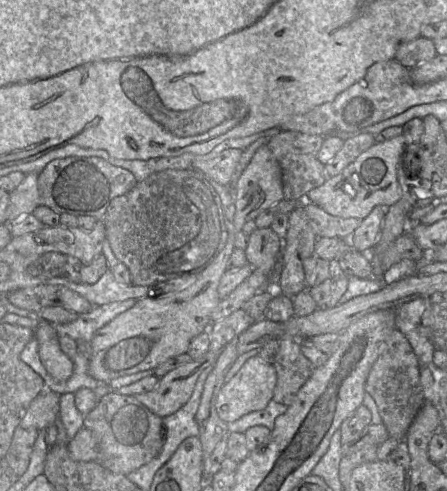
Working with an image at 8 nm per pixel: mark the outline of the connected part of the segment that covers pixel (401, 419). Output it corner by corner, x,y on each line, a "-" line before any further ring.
397,328
390,336
386,350
376,364
367,386
379,408
382,423
393,438
408,434
419,413
427,403
422,383
422,365
406,335

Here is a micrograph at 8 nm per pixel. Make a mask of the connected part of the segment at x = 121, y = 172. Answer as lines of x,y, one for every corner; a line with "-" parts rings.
99,157
56,159
39,174
40,206
47,206
58,214
87,215
103,221
111,202
130,192
137,184
137,179
130,171

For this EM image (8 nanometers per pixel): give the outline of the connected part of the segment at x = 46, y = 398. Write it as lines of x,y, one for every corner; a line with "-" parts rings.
52,390
43,391
31,403
21,427
46,431
59,418
59,412
60,395

